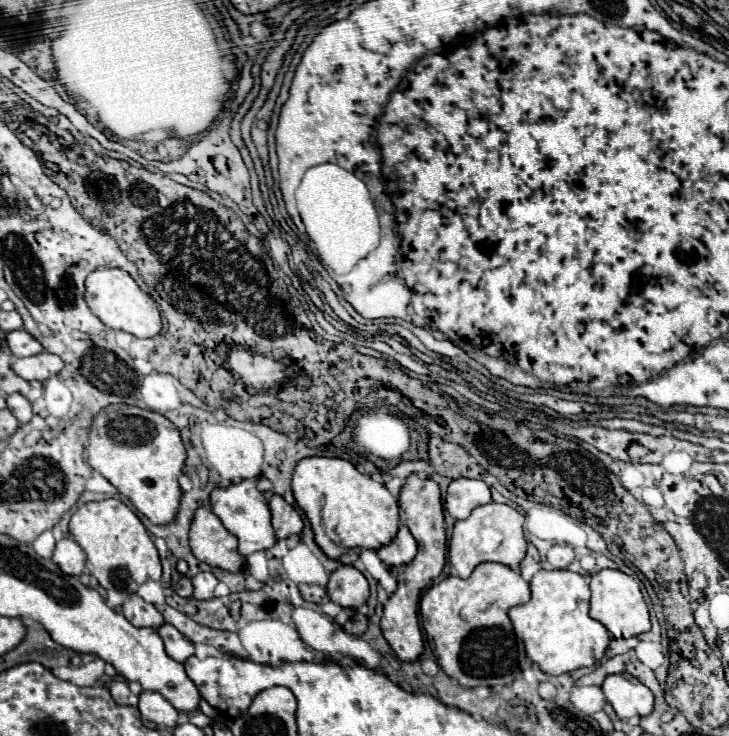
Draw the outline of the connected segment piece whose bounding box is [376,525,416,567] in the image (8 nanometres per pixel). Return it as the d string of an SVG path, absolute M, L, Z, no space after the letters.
M400 527L398 535L384 547L380 547L376 551L380 555L380 559L390 565L390 567L400 567L404 563L410 563L416 555L416 541L412 537L412 533L408 531L408 527Z

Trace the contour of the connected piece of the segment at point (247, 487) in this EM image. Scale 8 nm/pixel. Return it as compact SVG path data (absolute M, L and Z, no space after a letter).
M260 477L242 479L240 483L230 483L228 487L214 487L214 491L210 493L212 511L220 517L222 525L238 539L238 551L244 557L254 551L266 551L276 543L268 497L264 497L266 493L258 489L258 481Z

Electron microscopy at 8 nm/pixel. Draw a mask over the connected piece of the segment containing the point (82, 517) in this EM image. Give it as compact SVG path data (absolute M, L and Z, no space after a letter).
M102 499L82 505L70 519L70 535L86 553L86 569L104 589L136 593L146 581L160 581L162 565L140 517L120 499Z

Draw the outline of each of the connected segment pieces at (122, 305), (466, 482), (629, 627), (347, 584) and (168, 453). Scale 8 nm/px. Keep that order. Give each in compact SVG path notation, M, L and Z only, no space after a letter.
M98 269L90 273L86 279L84 299L92 309L92 313L110 329L128 331L142 339L156 337L162 331L162 317L158 303L138 287L138 283L130 277L130 273L122 269Z
M454 479L446 493L446 511L454 519L466 519L476 507L492 501L490 485L480 479Z
M604 569L596 575L592 575L590 591L592 591L590 617L600 621L608 631L612 631L612 635L616 639L620 639L620 637L628 639L628 637L640 635L644 631L650 631L648 605L646 605L642 593L640 593L638 583L630 575L616 571L616 569Z
M340 565L326 585L328 597L342 605L342 607L354 607L358 609L362 603L366 603L370 595L370 587L366 577L352 565Z
M122 403L104 407L92 421L88 443L90 467L104 475L156 525L170 523L178 511L182 497L178 475L184 469L184 459L186 449L180 431L160 413Z

